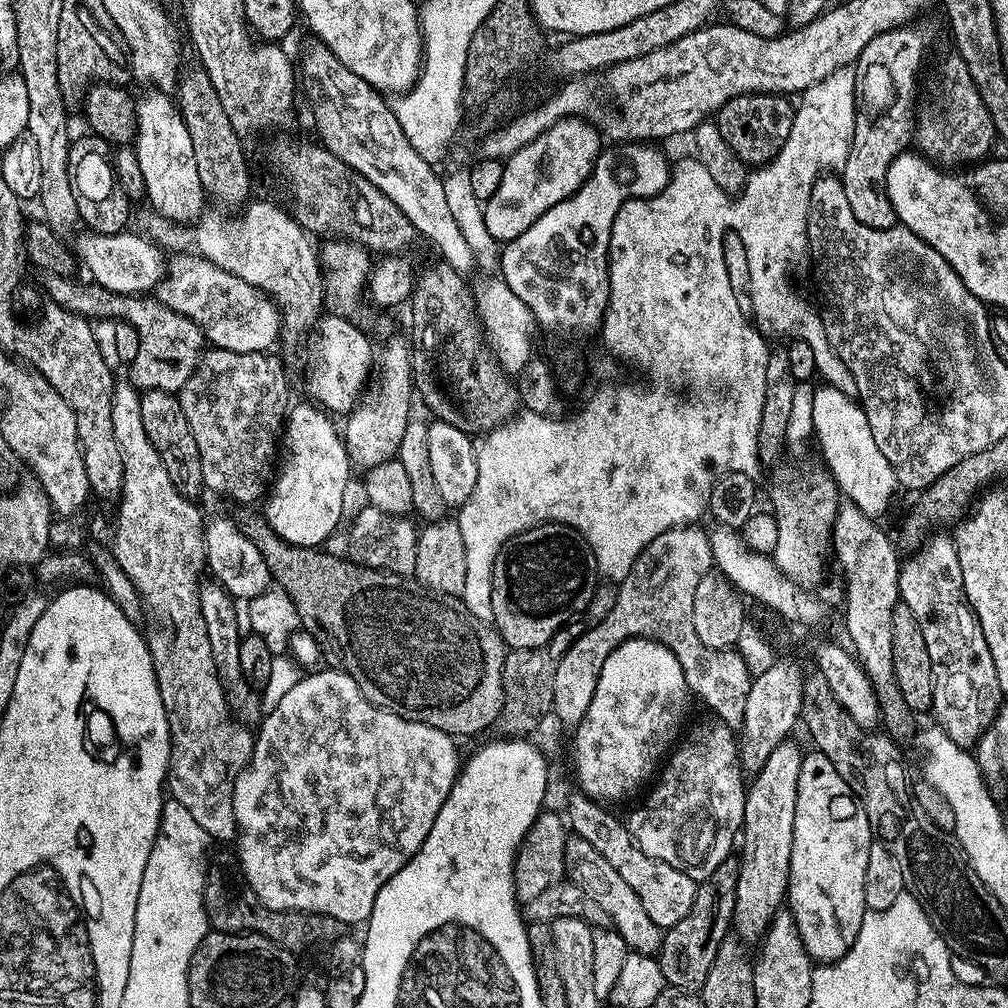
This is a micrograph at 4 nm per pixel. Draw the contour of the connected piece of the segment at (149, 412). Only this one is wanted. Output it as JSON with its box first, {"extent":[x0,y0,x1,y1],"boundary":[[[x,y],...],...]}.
{"extent":[140,389,205,497],"boundary":[[[150,389],[140,392],[140,400],[142,424],[150,442],[161,456],[170,479],[184,496],[198,497],[199,492],[205,491],[202,458],[198,454],[198,442],[194,442],[194,430],[190,430],[190,422],[186,422],[186,414],[182,414],[179,399],[173,393]]]}

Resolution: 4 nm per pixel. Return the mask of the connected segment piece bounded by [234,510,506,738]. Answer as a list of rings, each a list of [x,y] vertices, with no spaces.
[[[256,510],[235,513],[236,525],[261,552],[271,579],[291,597],[300,615],[300,628],[320,643],[320,655],[327,667],[350,674],[371,704],[407,720],[434,726],[453,738],[476,736],[499,721],[504,711],[506,645],[495,627],[476,618],[460,596],[435,592],[419,582],[366,568],[326,550],[287,544],[273,534],[259,511],[252,511]]]

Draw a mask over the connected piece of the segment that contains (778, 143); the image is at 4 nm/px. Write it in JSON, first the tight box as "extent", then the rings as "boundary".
{"extent":[714,92,796,166],"boundary":[[[747,92],[741,96],[735,96],[727,100],[715,113],[714,121],[718,126],[718,130],[722,132],[722,136],[726,138],[726,142],[730,144],[730,149],[741,159],[744,165],[759,166],[768,164],[778,154],[778,150],[782,150],[782,146],[786,142],[786,138],[790,138],[791,127],[794,126],[794,118],[796,109],[793,101],[784,94],[773,94],[770,92]]]}

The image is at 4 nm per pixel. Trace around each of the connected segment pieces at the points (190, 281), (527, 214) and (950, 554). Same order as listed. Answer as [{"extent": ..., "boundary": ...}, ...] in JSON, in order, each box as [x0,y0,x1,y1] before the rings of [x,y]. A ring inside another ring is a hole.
[{"extent":[155,253,282,353],"boundary":[[[175,253],[167,263],[167,273],[155,289],[155,297],[166,306],[184,314],[193,320],[202,330],[205,339],[220,349],[238,352],[267,353],[268,348],[276,339],[282,336],[281,311],[275,301],[263,289],[243,281],[242,278],[230,274],[221,267],[214,266],[208,259],[194,256],[191,253]]]},{"extent":[483,118,602,242],"boundary":[[[569,118],[554,122],[534,142],[522,146],[513,156],[503,161],[502,180],[493,196],[483,201],[486,230],[498,242],[507,242],[518,238],[518,234],[526,234],[542,214],[551,208],[559,208],[567,196],[573,196],[586,182],[586,178],[592,173],[594,162],[600,157],[602,151],[601,133],[595,124],[579,118]]]},{"extent":[900,534,1002,749],"boundary":[[[932,534],[925,539],[919,549],[911,553],[912,556],[903,561],[900,565],[900,598],[906,605],[910,606],[910,614],[914,614],[914,622],[918,622],[918,630],[922,630],[922,638],[926,638],[926,650],[930,650],[930,662],[932,663],[932,673],[934,674],[934,702],[930,709],[934,720],[941,724],[948,738],[962,748],[971,749],[980,736],[990,726],[990,722],[996,716],[997,710],[1000,709],[1002,703],[1002,693],[1000,691],[1000,683],[998,682],[998,670],[994,670],[994,658],[990,658],[990,646],[986,646],[986,638],[982,634],[982,626],[978,622],[978,618],[974,614],[974,610],[968,605],[966,598],[966,590],[962,586],[962,566],[958,566],[958,554],[956,546],[951,535],[936,536],[940,534]]]}]

